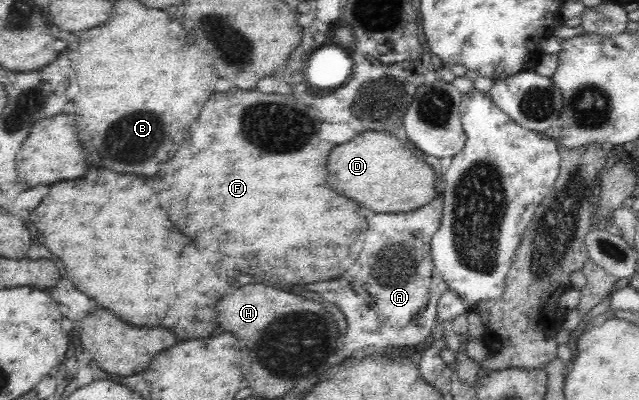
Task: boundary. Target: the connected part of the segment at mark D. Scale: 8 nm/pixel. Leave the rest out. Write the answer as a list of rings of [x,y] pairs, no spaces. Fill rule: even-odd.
[[[364,132],[350,142],[336,146],[328,156],[328,184],[356,200],[358,204],[372,208],[376,214],[416,210],[436,198],[434,169],[420,160],[414,150],[400,144],[398,138],[384,132]]]

